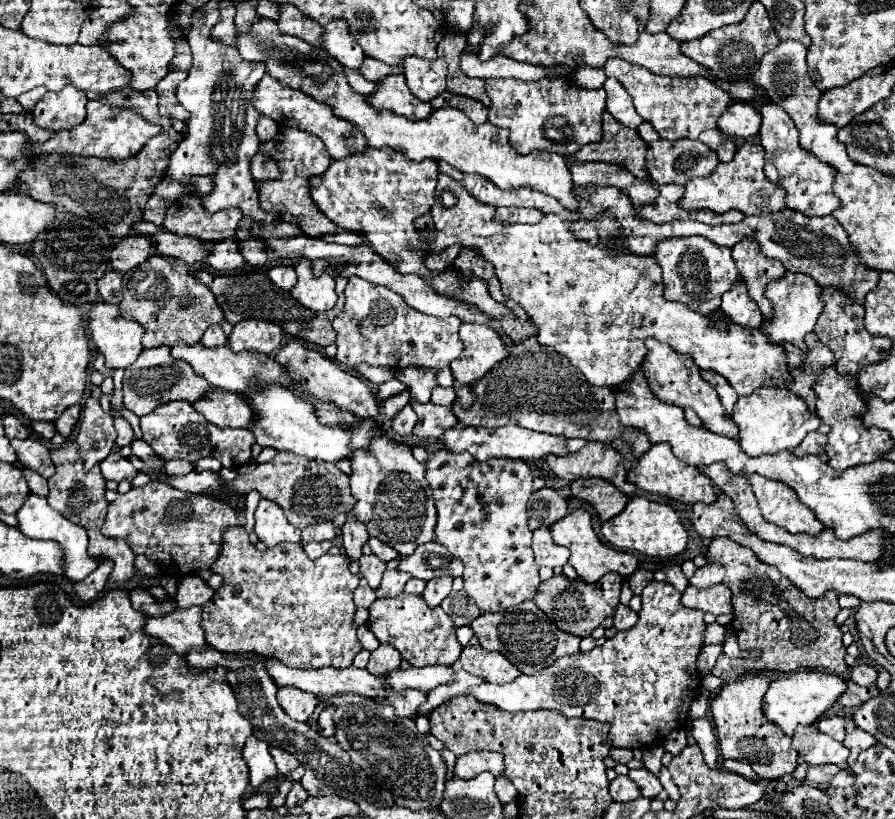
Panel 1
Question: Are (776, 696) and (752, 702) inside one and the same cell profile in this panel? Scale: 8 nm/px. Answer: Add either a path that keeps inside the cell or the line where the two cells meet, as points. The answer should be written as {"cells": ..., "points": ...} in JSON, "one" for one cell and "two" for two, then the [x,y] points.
{"cells":"two","points":[[772,678],[768,691],[764,694],[763,711],[766,718],[772,724],[776,724],[784,734],[792,738]]}

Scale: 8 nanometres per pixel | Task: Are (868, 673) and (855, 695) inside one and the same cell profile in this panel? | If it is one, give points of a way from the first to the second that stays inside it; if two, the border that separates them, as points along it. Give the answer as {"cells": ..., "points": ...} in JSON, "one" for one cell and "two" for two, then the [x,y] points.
{"cells":"two","points":[[847,678],[853,680],[856,684],[859,684],[863,687],[872,687],[876,685]]}

